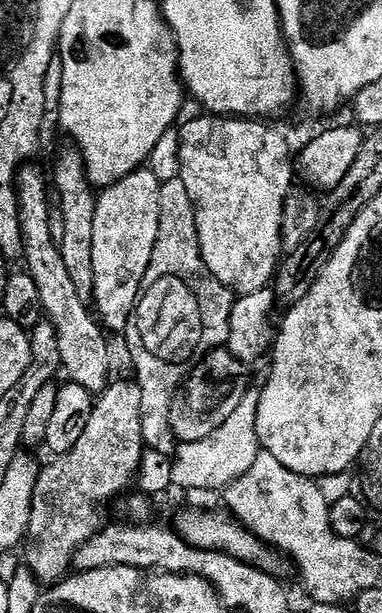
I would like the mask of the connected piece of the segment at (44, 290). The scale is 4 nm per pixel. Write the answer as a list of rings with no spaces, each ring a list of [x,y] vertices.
[[[26,163],[22,165],[16,173],[16,207],[19,211],[19,231],[20,238],[23,241],[22,261],[25,261],[25,270],[34,279],[37,284],[41,312],[45,318],[52,324],[56,331],[56,339],[58,339],[58,350],[60,350],[60,366],[61,372],[71,384],[86,388],[88,393],[98,395],[102,393],[105,387],[110,383],[110,349],[106,341],[107,334],[103,326],[95,321],[88,305],[80,299],[76,293],[76,286],[70,280],[67,268],[62,259],[57,240],[54,239],[50,229],[51,206],[48,207],[48,193],[50,197],[50,187],[46,173],[36,165],[36,163]]]

